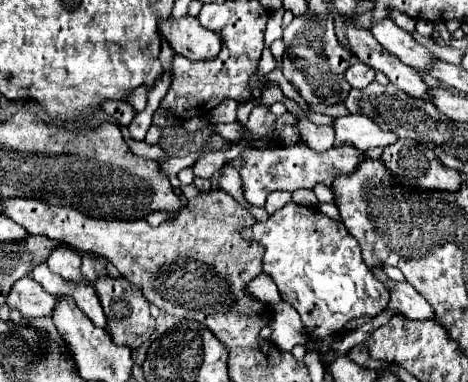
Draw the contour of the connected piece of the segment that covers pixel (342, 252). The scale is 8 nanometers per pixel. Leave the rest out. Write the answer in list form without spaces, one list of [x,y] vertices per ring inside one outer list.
[[[286,202],[266,222],[242,228],[242,238],[264,246],[262,272],[276,282],[282,300],[298,310],[304,328],[314,330],[314,336],[338,334],[348,320],[362,314],[374,316],[390,300],[386,286],[366,270],[354,236],[340,220],[332,220],[318,208]]]

